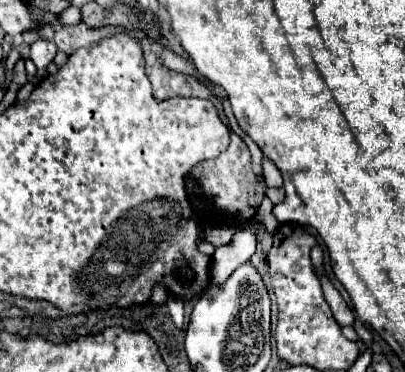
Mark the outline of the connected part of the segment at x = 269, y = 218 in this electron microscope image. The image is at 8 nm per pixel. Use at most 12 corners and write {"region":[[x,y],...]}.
{"region":[[263,198],[257,214],[261,226],[269,234],[277,230],[279,222],[273,216],[273,202]]}

